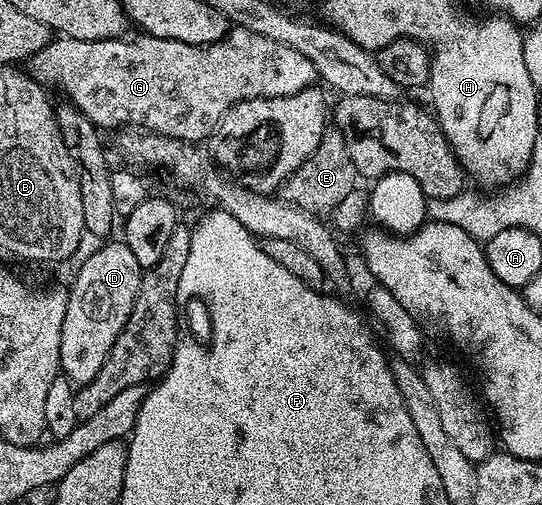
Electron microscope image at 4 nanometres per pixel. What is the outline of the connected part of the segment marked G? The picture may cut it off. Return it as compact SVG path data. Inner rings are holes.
M237 27L228 30L227 35L221 41L209 43L202 47L186 43L185 41L173 41L172 39L153 37L146 33L139 33L136 36L136 39L131 39L132 37L120 37L118 39L98 39L97 41L59 37L47 43L45 49L33 53L30 59L26 60L25 70L35 82L42 83L48 88L55 87L59 83L60 89L67 94L64 96L77 109L81 109L81 113L85 113L85 117L89 117L89 121L93 121L96 127L100 129L119 126L123 126L123 129L142 129L147 133L168 135L174 139L182 139L183 142L192 145L199 145L202 139L203 142L210 140L215 128L219 126L219 122L223 120L225 113L229 109L233 109L233 105L237 105L246 99L289 97L293 93L301 93L305 88L312 86L317 79L315 66L313 65L313 61L309 61L309 57L301 57L301 53L297 53L297 49L291 49L289 45L281 45L281 41L269 41L269 37L261 37L261 33L253 33L249 29Z

